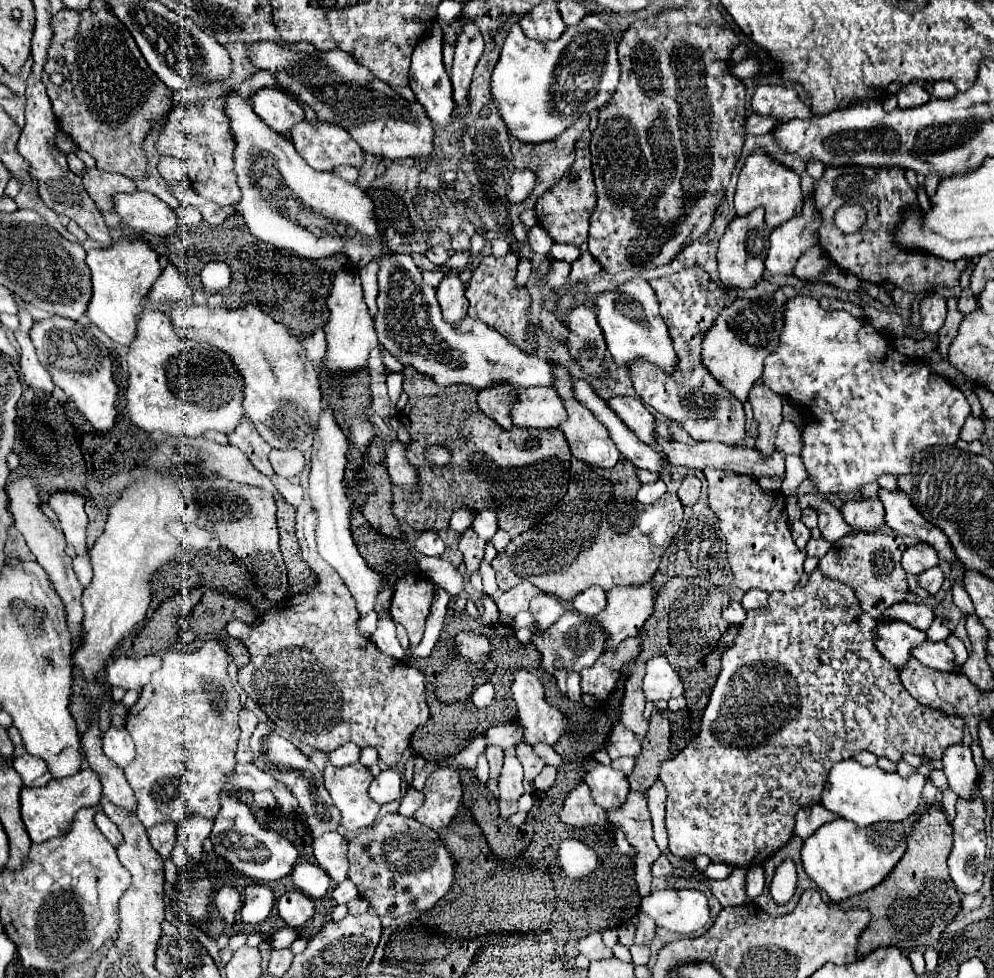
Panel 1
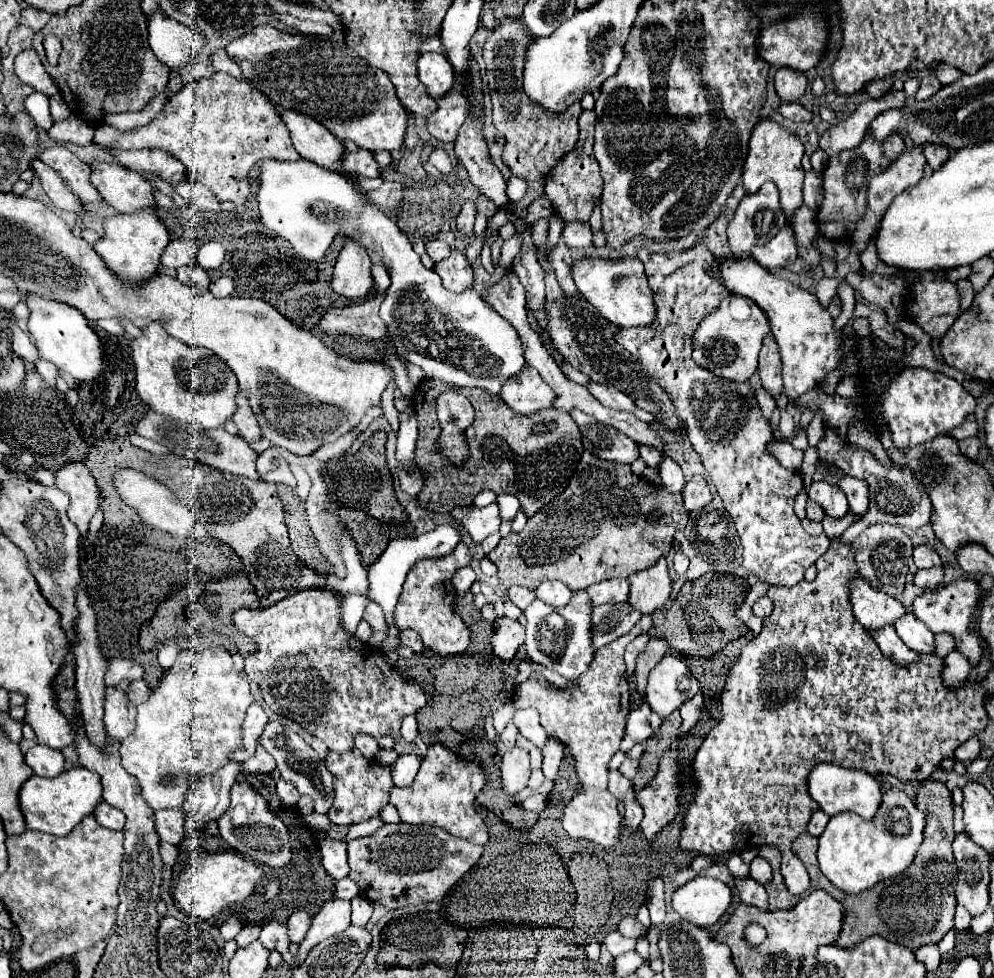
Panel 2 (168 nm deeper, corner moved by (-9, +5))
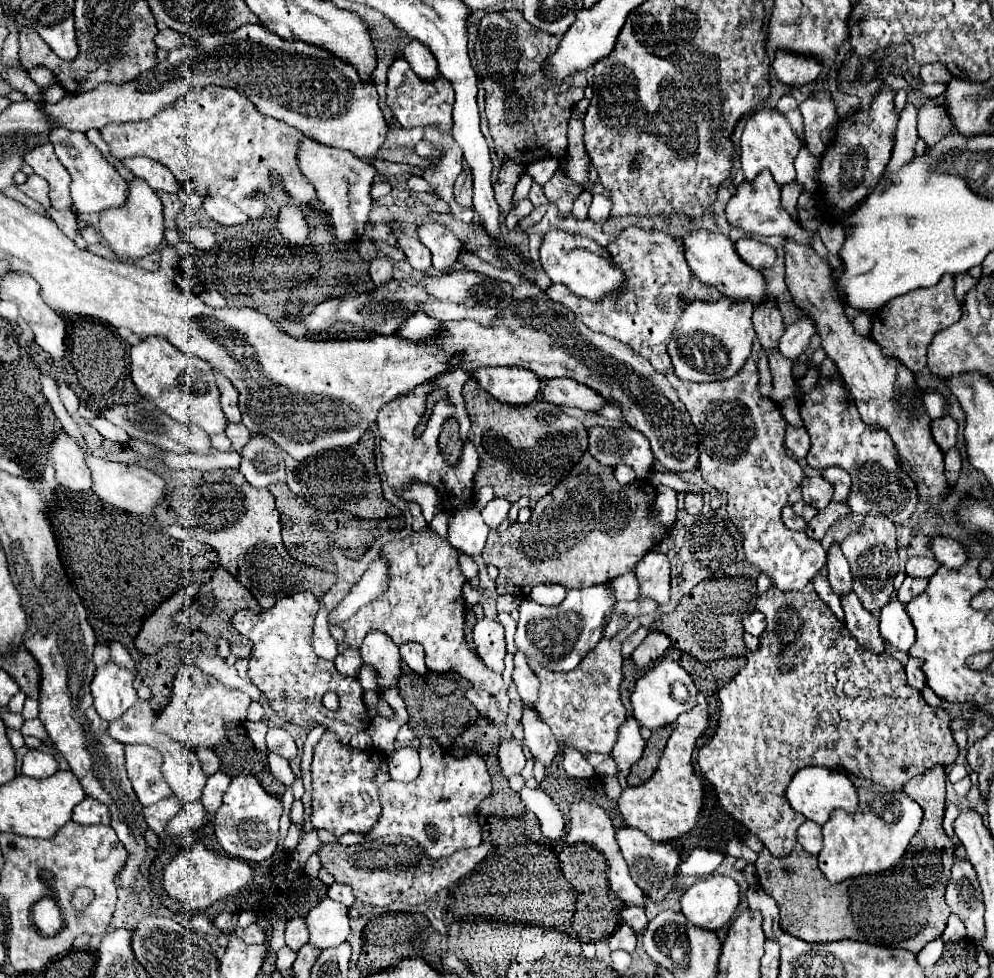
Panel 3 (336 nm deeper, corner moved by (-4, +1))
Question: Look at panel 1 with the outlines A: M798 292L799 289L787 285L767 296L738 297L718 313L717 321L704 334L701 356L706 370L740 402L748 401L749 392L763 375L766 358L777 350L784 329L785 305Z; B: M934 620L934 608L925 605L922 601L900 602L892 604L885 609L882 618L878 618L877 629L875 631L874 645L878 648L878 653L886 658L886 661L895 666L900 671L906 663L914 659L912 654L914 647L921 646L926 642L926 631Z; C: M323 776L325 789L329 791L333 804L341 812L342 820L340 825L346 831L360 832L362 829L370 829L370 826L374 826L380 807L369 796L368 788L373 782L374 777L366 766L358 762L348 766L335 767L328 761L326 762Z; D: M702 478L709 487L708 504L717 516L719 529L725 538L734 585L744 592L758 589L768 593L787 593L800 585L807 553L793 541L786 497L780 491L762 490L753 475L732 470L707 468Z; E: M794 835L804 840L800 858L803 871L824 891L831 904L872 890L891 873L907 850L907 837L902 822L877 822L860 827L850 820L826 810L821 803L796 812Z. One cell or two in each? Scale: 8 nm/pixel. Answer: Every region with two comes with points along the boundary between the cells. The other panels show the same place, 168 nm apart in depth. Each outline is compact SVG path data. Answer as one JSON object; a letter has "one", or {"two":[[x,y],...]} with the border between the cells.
{"A":"one","B":{"two":[[881,618],[898,618],[925,631]]},"C":"one","D":"one","E":{"two":[[838,817],[820,825],[804,840]]}}

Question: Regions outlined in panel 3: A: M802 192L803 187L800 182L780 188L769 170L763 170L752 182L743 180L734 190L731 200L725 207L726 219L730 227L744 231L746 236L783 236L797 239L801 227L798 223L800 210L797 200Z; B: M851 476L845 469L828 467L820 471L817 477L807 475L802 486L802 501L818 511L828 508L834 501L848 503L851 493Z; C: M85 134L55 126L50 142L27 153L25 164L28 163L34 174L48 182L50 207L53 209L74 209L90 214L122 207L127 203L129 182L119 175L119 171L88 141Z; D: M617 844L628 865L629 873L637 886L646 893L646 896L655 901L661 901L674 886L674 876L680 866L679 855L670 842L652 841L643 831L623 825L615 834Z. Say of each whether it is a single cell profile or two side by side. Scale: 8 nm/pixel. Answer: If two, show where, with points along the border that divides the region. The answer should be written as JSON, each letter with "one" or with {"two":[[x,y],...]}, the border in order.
{"A":{"two":[[781,188],[780,205],[797,222]]},"B":{"two":[[819,474],[832,486],[833,501]]},"C":{"two":[[51,142],[58,160],[69,173],[71,179],[69,195],[74,208]]},"D":"one"}

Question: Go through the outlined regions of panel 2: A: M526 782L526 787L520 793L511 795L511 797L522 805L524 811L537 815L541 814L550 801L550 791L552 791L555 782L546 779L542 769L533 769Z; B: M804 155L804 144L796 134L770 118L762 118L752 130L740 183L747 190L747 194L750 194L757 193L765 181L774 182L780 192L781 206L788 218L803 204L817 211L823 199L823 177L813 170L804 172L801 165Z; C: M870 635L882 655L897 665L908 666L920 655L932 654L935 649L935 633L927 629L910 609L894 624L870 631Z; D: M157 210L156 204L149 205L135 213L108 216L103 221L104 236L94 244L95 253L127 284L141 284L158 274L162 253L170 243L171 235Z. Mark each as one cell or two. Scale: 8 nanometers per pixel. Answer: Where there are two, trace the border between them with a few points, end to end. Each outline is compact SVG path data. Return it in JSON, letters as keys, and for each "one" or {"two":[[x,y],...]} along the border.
{"A":{"two":[[548,797],[536,793],[530,795],[522,804]]},"B":{"two":[[805,172],[802,184],[803,203]]},"C":{"two":[[893,624],[897,636],[909,648],[920,654]]},"D":"one"}

